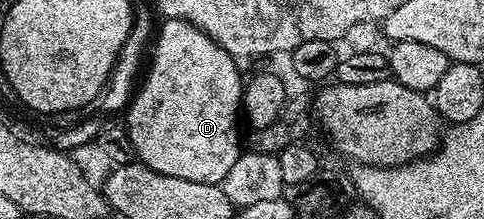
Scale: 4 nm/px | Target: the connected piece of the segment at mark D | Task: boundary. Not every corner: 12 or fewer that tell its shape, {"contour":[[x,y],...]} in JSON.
{"contour":[[164,18],[126,112],[138,162],[222,184],[244,80]]}

